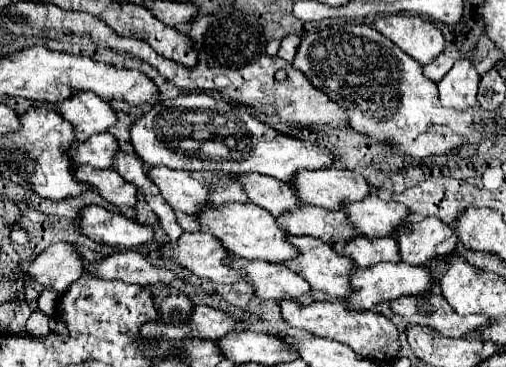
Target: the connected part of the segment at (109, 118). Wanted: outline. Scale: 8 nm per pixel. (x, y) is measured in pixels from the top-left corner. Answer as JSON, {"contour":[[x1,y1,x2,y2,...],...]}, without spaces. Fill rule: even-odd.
{"contour":[[74,92,58,108,60,114,72,124,76,140,106,132,112,124,116,124,116,112,112,106,94,92]]}

